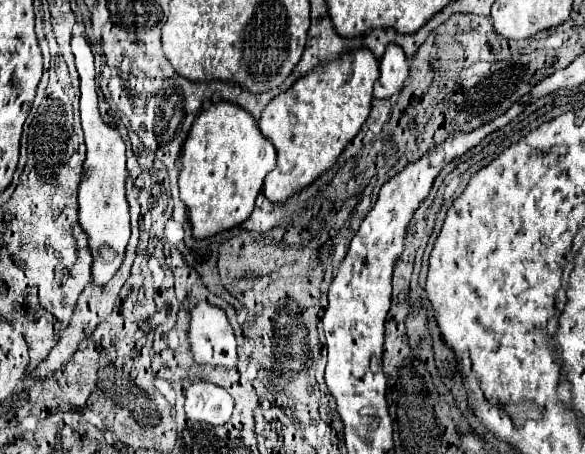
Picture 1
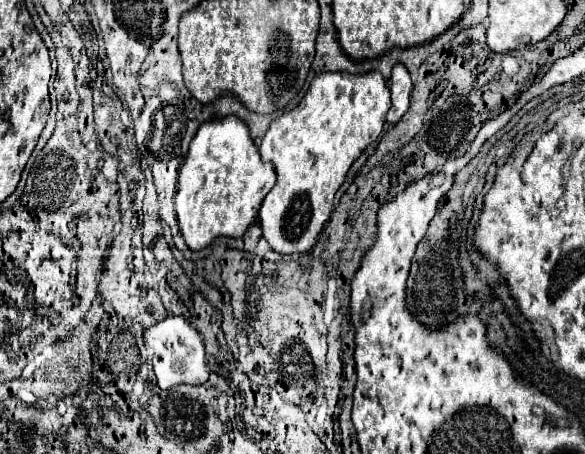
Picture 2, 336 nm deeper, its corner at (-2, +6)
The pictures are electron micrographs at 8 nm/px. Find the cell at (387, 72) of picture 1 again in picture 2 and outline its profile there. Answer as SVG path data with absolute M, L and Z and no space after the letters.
M398 63L392 69L390 93L392 93L392 107L386 115L386 121L396 123L406 113L406 109L410 105L410 93L412 93L412 77L410 77L408 69L402 63Z

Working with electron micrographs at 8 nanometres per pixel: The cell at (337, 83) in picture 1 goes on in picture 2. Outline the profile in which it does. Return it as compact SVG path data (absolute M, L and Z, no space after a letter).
M370 71L364 75L320 73L310 83L310 89L300 105L294 111L274 119L274 123L270 125L258 147L260 155L268 163L272 163L278 173L278 183L266 195L258 215L262 235L272 247L272 251L280 255L292 255L292 253L306 253L312 249L324 223L330 219L336 191L342 187L352 163L362 155L362 151L370 143L374 143L380 137L390 107L392 107L390 89L378 71Z

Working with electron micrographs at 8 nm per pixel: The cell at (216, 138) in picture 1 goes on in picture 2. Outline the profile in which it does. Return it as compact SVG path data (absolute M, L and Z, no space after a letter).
M234 115L208 121L200 125L200 131L192 139L192 147L188 151L188 157L180 169L178 175L178 191L174 197L176 205L176 219L178 229L186 241L186 245L192 251L200 251L208 247L216 237L240 237L248 227L256 221L260 203L268 195L268 191L276 185L276 171L272 163L264 163L260 159L260 153L256 145L252 143L252 137L248 133L248 127Z

